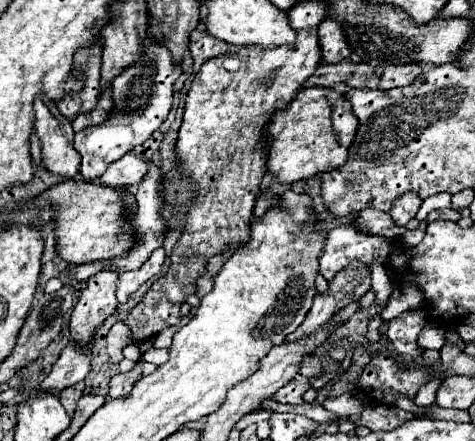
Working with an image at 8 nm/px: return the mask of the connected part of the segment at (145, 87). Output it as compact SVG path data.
M151 38L143 42L145 52L143 58L135 66L129 66L119 78L113 82L113 102L115 110L111 112L109 120L101 126L91 126L75 134L75 150L81 154L79 174L85 180L99 178L111 162L121 158L123 154L131 152L137 144L145 142L167 118L171 104L173 104L173 84L181 74L181 66L175 66L171 54L165 46L155 44Z

